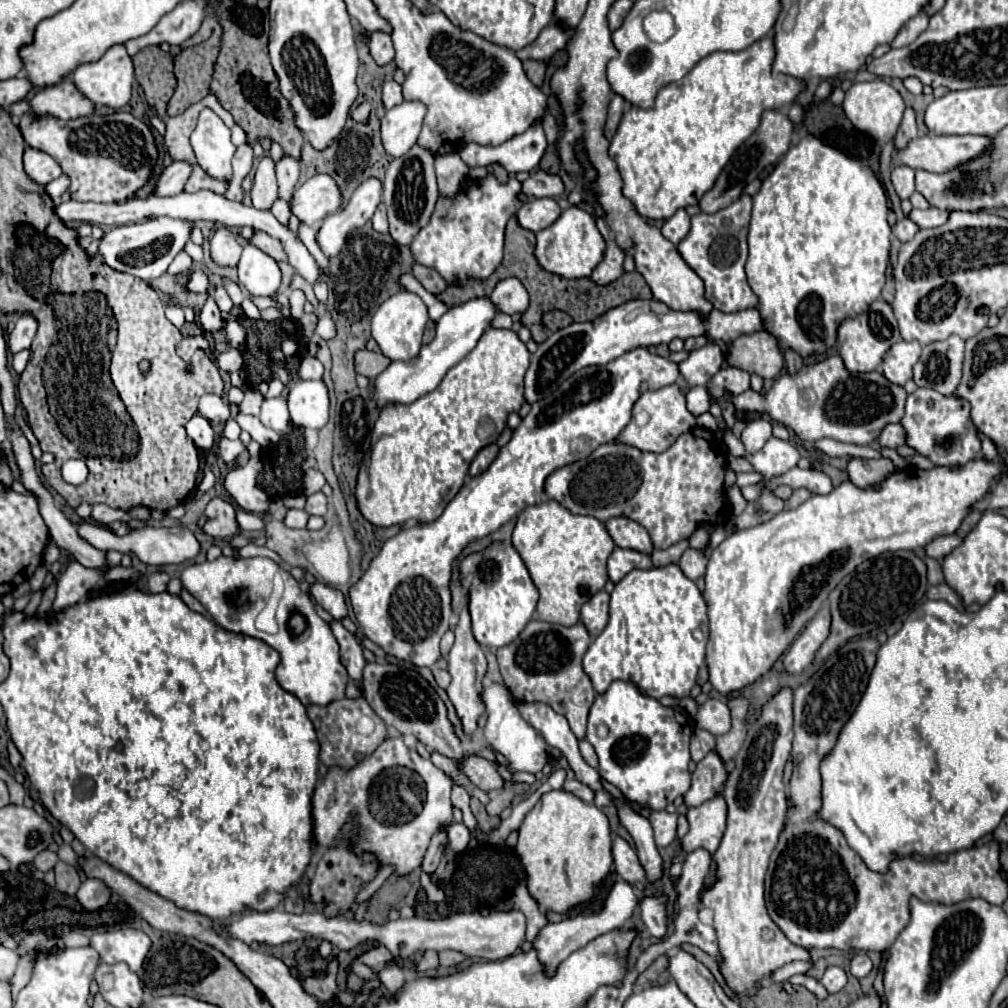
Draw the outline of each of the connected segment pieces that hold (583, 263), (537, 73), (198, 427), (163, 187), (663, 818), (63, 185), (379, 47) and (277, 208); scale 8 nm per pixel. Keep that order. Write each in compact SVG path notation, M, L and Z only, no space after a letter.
M570 206L560 218L546 230L536 234L536 258L540 266L562 278L586 278L602 262L606 252L606 240L602 238L594 216L578 206Z
M524 60L524 70L528 74L528 78L536 84L536 86L542 86L544 78L546 78L546 62L542 60Z
M194 414L186 424L186 432L200 450L210 450L214 446L214 430L204 416Z
M172 162L158 176L154 196L176 196L176 194L180 194L184 190L188 176L190 176L190 164L188 162Z
M666 810L652 812L648 816L648 820L652 824L652 830L654 830L654 840L656 840L658 848L664 848L664 846L674 842L674 838L676 838L676 818L678 818L676 814L670 814Z
M62 174L60 178L56 178L54 182L50 182L50 184L46 186L46 192L48 192L54 200L60 200L60 196L68 192L68 186L70 186L70 178L68 178L66 174Z
M382 30L372 32L372 36L370 36L370 54L372 54L372 58L378 66L384 66L384 64L392 62L394 60L394 44L392 44L390 34L386 34Z
M278 200L278 202L274 202L274 206L272 206L270 212L278 218L280 224L288 226L288 220L290 220L290 206L288 206L286 200Z

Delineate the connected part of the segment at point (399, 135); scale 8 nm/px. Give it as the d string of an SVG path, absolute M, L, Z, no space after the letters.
M402 102L386 112L382 120L382 144L386 154L398 158L416 144L424 114L426 106L422 106L422 102Z

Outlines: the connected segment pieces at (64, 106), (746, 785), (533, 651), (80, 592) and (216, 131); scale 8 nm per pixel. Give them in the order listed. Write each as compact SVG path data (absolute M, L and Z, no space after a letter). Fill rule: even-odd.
M68 78L58 86L38 90L30 100L30 112L36 116L48 114L60 120L70 120L80 116L92 116L96 112L96 106L76 88L72 78Z
M782 688L776 696L772 696L760 710L760 716L748 724L748 738L744 740L744 746L740 748L736 756L736 768L732 770L724 800L728 804L728 824L724 838L720 842L720 848L712 856L716 864L716 880L704 888L702 904L710 906L714 910L714 930L718 934L718 946L724 962L720 964L720 970L728 982L728 986L740 996L744 992L752 992L760 978L768 976L770 972L782 968L784 964L792 960L810 960L810 952L806 948L794 946L782 930L772 922L772 918L766 912L764 904L764 874L768 868L770 854L778 842L778 834L784 826L786 816L786 788L782 782L784 766L790 758L792 748L792 688Z
M530 620L514 642L498 648L500 674L518 702L544 702L554 712L566 716L576 738L586 736L586 720L596 692L582 670L582 656L590 646L590 634L582 622L566 628L560 624ZM530 696L530 698L528 698Z
M72 562L60 576L58 576L58 590L56 600L50 608L48 618L54 618L62 610L72 608L82 598L88 596L90 590L95 590L107 585L105 580L100 578L100 572L94 572L90 568L84 568L78 562Z
M208 108L200 112L198 126L190 136L200 168L214 180L232 180L232 156L236 146L230 140L230 128Z

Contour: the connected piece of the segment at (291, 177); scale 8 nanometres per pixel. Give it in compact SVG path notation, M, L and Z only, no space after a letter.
M282 154L280 160L274 162L276 164L276 178L278 178L278 188L280 188L280 196L290 200L290 194L298 182L298 160L290 154Z

